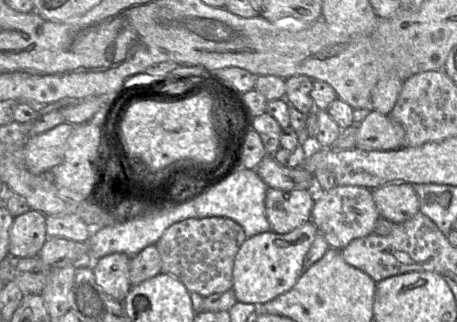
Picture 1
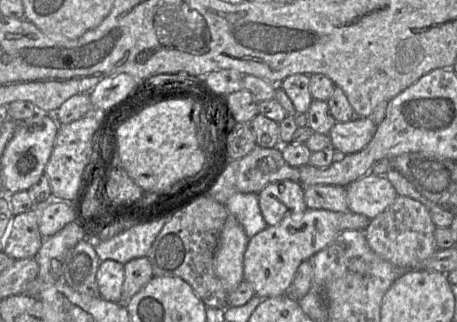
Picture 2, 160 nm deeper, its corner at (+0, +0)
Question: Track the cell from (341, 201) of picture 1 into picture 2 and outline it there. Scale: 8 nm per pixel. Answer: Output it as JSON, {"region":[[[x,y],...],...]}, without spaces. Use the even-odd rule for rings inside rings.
{"region":[[[312,185],[304,187],[304,199],[308,209],[325,209],[333,212],[349,211],[347,190],[344,186]]]}

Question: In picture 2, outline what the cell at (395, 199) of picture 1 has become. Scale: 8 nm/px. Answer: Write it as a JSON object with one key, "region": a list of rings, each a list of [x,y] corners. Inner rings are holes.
{"region":[[[368,173],[346,186],[349,211],[377,217],[398,196],[391,182],[383,175]]]}

